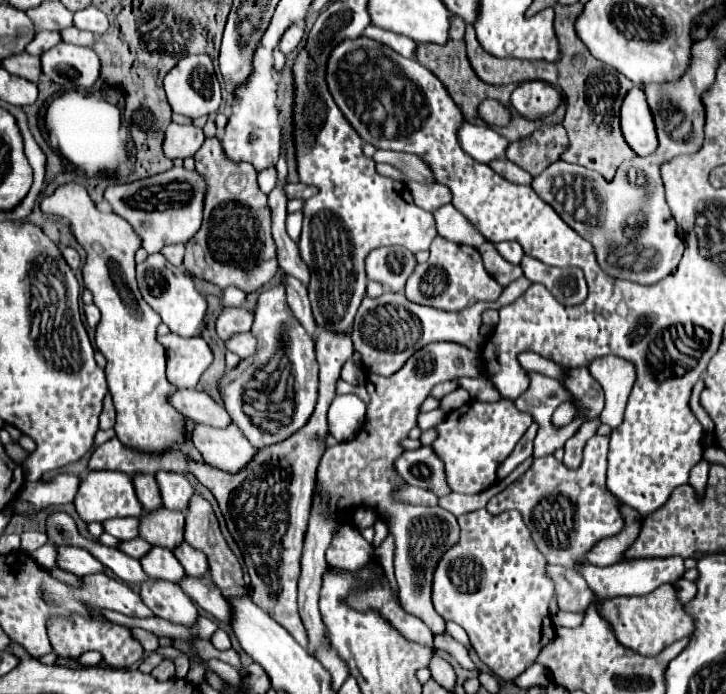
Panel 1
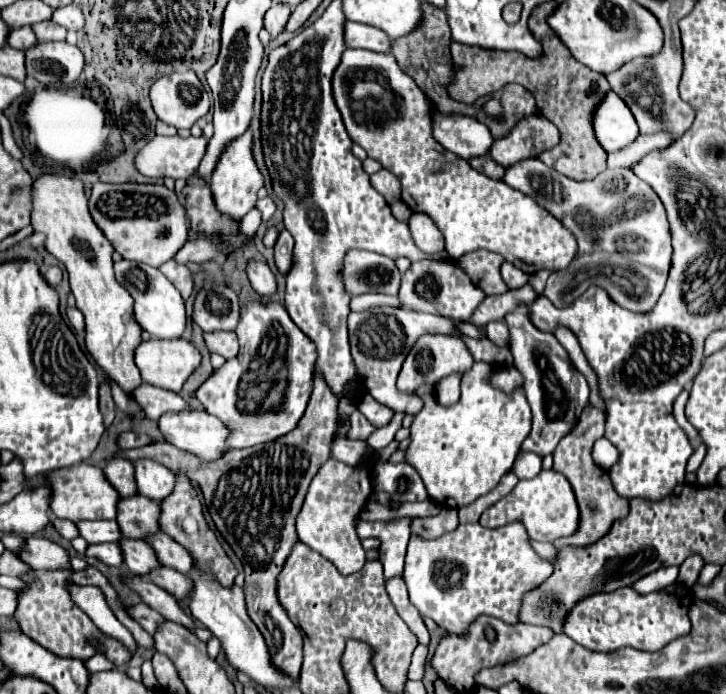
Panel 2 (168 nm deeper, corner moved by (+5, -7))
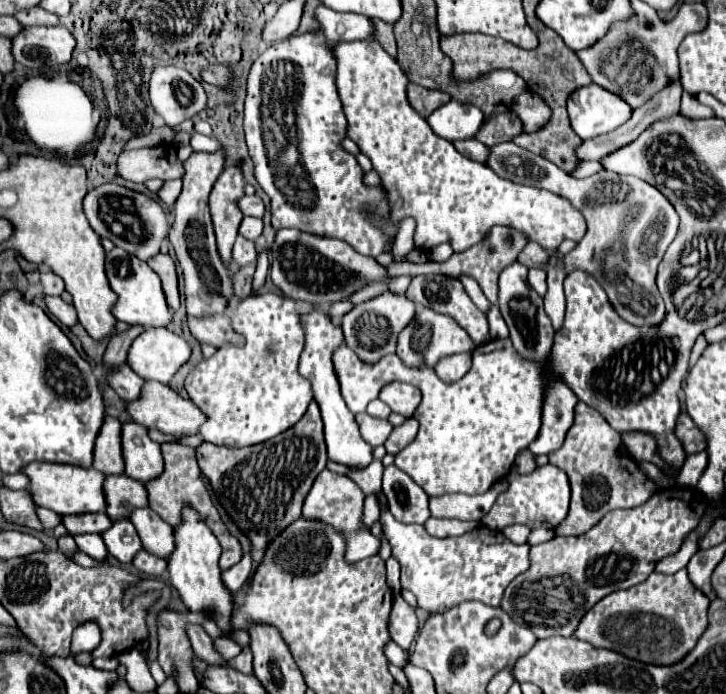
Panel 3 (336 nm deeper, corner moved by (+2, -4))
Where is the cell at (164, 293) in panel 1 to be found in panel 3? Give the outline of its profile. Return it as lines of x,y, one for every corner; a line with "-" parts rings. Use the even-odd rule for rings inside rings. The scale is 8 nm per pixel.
115,247
107,253
105,271
111,281
111,289
115,289
119,295
119,303
115,305
115,317
119,321
141,327
167,327
173,321
173,309
165,299
161,279
145,261

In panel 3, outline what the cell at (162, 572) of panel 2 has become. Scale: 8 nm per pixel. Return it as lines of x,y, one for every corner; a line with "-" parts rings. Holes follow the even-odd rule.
141,551
135,559
133,559
133,565
147,577
161,577
165,571
167,571
167,561
161,559
161,557
155,557
147,551

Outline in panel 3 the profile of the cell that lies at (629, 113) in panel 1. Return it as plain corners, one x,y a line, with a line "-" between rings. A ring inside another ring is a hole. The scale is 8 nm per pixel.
595,83
573,91
571,99
567,101
567,111
571,127
581,139
593,139
597,135
615,131
633,113
633,109
619,95

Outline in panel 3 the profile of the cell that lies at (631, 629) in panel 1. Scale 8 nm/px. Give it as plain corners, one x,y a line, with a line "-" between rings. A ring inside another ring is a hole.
685,569
675,575
651,573
647,581
625,591
615,591
595,603
581,619
575,637
593,647
621,651
643,663
671,665
683,659
707,629
707,607
709,597
689,581

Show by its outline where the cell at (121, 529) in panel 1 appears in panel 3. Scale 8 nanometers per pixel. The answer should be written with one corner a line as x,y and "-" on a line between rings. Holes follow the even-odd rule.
87,513
87,515
69,515
63,517
63,525
69,529
71,535
85,535
85,533
103,533
111,527
111,519
107,513

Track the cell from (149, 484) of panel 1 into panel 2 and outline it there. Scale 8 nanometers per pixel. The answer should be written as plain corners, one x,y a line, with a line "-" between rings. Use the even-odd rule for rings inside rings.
108,456
104,460
104,478
118,490
120,496
136,494
136,480
134,480
134,466
132,462
126,462
126,458
120,456

